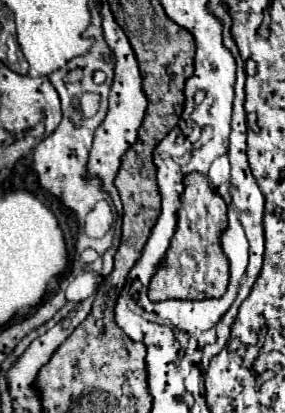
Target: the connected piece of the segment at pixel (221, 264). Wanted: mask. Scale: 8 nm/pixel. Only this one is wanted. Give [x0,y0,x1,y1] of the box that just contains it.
[148,173,228,301]

